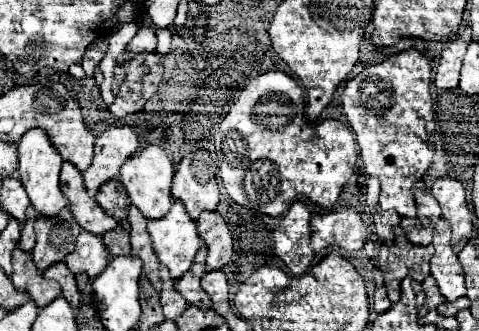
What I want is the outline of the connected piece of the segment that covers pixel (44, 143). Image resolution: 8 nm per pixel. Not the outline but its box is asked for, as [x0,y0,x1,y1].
[19,128,67,216]

